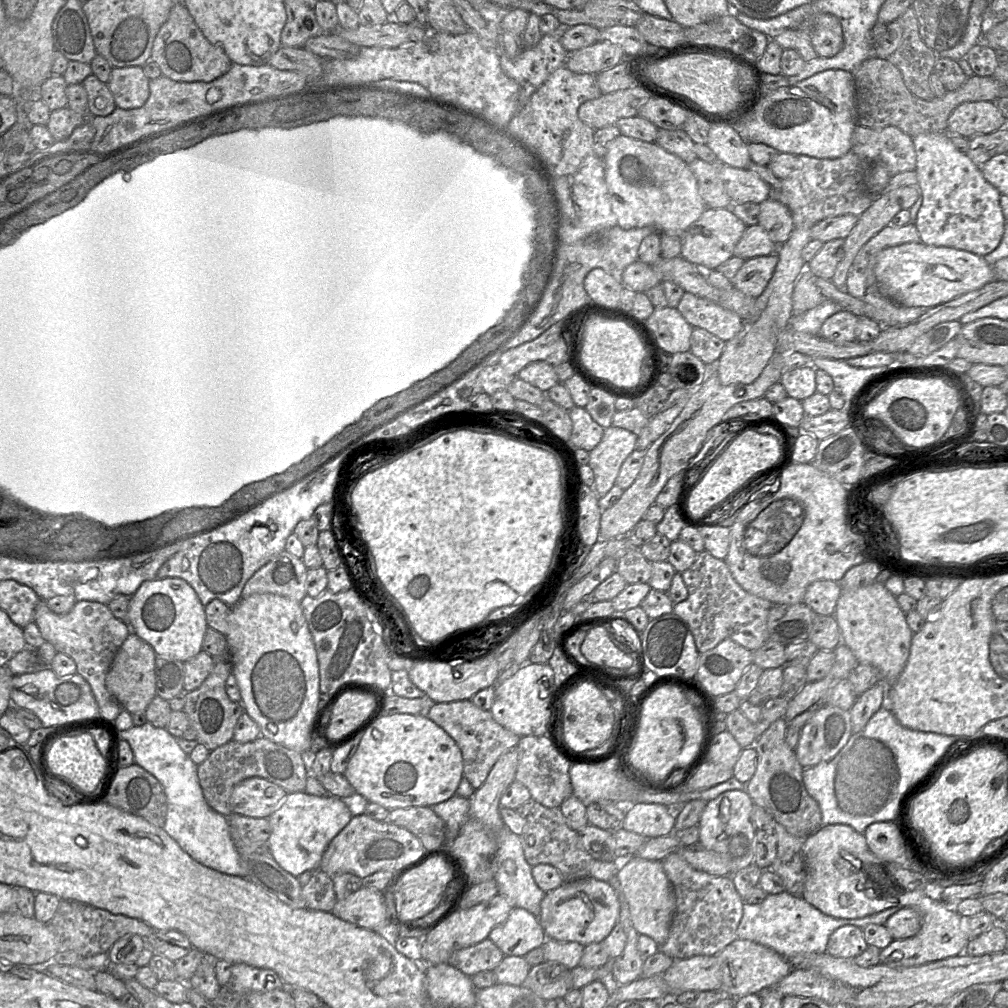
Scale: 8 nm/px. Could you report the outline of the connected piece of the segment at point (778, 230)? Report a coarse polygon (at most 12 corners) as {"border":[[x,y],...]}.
{"border":[[777,199],[759,205],[758,224],[778,246],[794,230],[791,211]]}

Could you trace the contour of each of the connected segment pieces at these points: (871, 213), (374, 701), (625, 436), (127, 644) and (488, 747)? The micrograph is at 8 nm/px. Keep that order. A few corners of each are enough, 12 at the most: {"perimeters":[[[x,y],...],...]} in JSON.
{"perimeters":[[[917,186],[874,196],[845,238],[832,283],[845,290],[861,248],[901,210],[917,201]],[[350,689],[335,704],[327,735],[358,727],[379,698]],[[604,428],[589,452],[597,501],[613,485],[638,435]],[[135,633],[117,651],[106,687],[131,714],[156,696],[156,653]],[[471,700],[423,715],[457,743],[475,790],[520,736]]]}

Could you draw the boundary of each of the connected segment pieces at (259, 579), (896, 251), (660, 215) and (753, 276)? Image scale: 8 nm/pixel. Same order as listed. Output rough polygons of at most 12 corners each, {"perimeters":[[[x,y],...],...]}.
{"perimeters":[[[283,550],[253,574],[241,597],[273,593],[301,602],[307,570]],[[911,242],[875,259],[879,292],[932,308],[994,281],[984,257]],[[619,135],[603,158],[624,230],[681,236],[707,208],[688,164]],[[777,253],[747,259],[730,281],[757,298],[766,288]]]}

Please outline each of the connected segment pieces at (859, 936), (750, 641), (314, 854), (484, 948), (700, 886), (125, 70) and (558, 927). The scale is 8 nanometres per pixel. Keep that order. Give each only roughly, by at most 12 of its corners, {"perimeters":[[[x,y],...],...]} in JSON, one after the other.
{"perimeters":[[[845,925],[830,935],[826,952],[853,959],[867,947],[863,929]],[[704,550],[681,574],[673,613],[699,653],[769,640],[772,603],[744,590]],[[288,793],[267,852],[295,877],[319,868],[352,817],[334,795]],[[486,938],[455,951],[448,964],[466,976],[493,971],[503,957]],[[662,860],[675,912],[660,951],[714,956],[737,937],[730,875]],[[142,66],[113,67],[107,85],[118,108],[149,97]],[[592,877],[546,893],[547,938],[602,942],[619,921],[610,883]]]}

